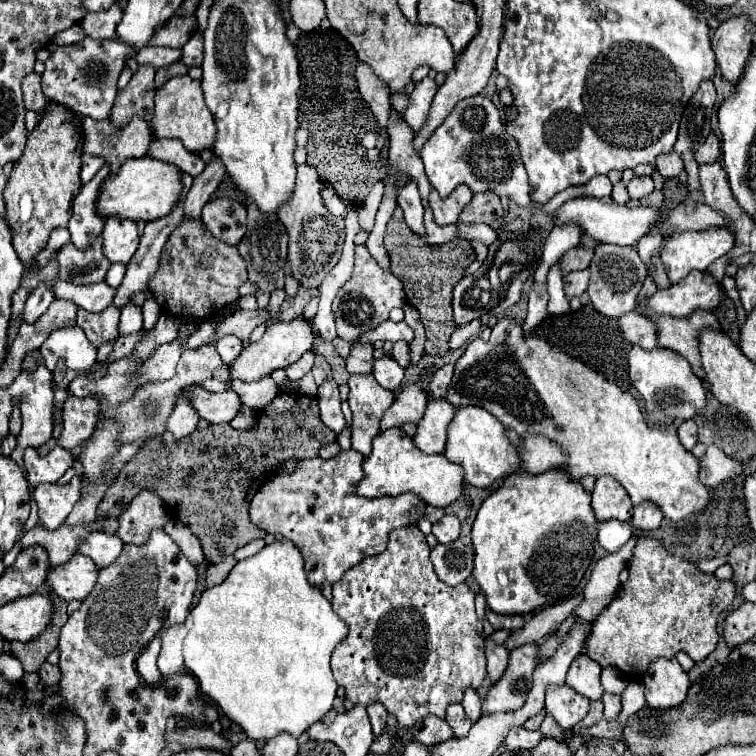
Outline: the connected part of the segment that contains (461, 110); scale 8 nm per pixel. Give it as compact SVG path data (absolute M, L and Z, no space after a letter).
M482 94L474 98L460 100L456 104L456 110L450 112L450 116L444 120L442 126L434 130L430 140L422 148L422 162L426 168L426 176L432 184L432 188L438 190L440 196L452 194L452 190L460 184L470 186L474 194L494 190L496 196L508 198L516 202L518 206L528 206L528 208L538 208L546 214L552 214L562 206L564 202L580 196L610 196L612 194L612 184L608 176L596 176L592 182L582 184L582 186L570 186L566 192L556 194L546 204L534 202L530 198L530 186L528 186L528 176L524 170L524 162L520 158L520 148L514 142L514 138L504 130L504 124L500 120L500 112L494 106L494 102Z

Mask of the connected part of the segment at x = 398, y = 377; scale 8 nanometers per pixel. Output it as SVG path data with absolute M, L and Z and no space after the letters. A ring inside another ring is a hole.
M384 356L382 360L374 362L374 378L380 382L380 386L394 392L402 384L404 368L398 366L398 362L392 356Z

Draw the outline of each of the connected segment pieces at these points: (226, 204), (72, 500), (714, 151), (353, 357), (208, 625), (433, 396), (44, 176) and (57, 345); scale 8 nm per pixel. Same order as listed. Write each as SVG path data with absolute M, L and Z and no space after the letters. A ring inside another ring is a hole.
M218 198L204 206L202 222L216 238L236 246L246 234L246 206L230 198Z
M74 476L68 484L46 484L34 490L34 500L38 504L40 526L46 530L56 530L64 524L74 504L80 500L82 480Z
M710 134L706 142L696 150L696 162L698 164L714 164L720 156L720 144L716 134Z
M354 344L346 360L346 370L350 374L370 374L374 362L372 354L374 354L372 344Z
M276 540L256 556L236 562L222 584L202 594L200 602L192 608L192 628L184 640L184 666L198 680L200 692L212 698L232 722L242 726L248 738L262 740L278 732L290 732L298 738L332 708L338 684L330 670L330 658L344 638L346 624L334 614L332 604L322 592L308 584L302 554L292 542ZM236 602L246 602L246 616L236 616ZM224 610L234 610L234 624L244 622L244 626L230 626Z
M446 364L434 372L434 376L428 384L428 390L426 390L428 400L440 400L446 396L446 390L448 390L448 384L452 378L452 370L454 370L454 364Z
M52 102L52 108L28 134L26 150L14 164L12 176L8 178L4 190L6 220L14 234L14 250L26 268L30 268L34 264L34 258L46 248L52 230L68 224L68 218L72 216L72 198L76 198L82 188L80 158L84 142L76 118L78 116L74 112Z
M78 326L54 330L40 346L40 354L48 370L54 370L60 358L64 358L72 370L88 370L96 362L96 348Z

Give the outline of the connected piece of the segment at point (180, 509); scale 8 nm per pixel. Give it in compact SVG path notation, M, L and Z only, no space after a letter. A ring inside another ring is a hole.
M278 394L264 410L260 410L258 426L246 432L234 430L230 424L210 424L208 428L196 428L180 440L170 432L148 438L110 484L98 506L96 518L118 520L140 490L152 490L202 542L202 550L212 564L222 562L224 556L234 554L234 550L250 540L264 538L266 532L252 526L248 518L250 500L256 490L260 490L260 484L268 482L284 462L292 458L316 458L324 444L336 440L336 434L320 422L316 404L310 408L300 404L298 408L296 402L296 396L292 394ZM224 526L234 528L226 532Z

